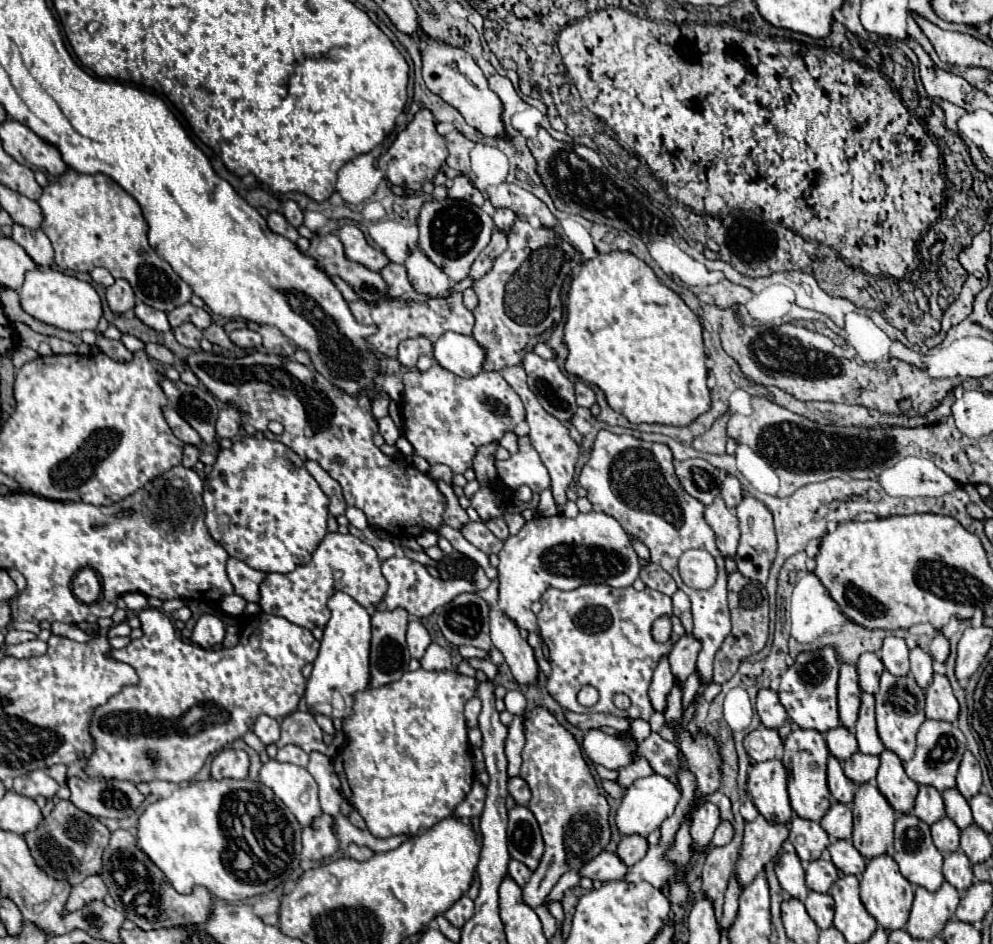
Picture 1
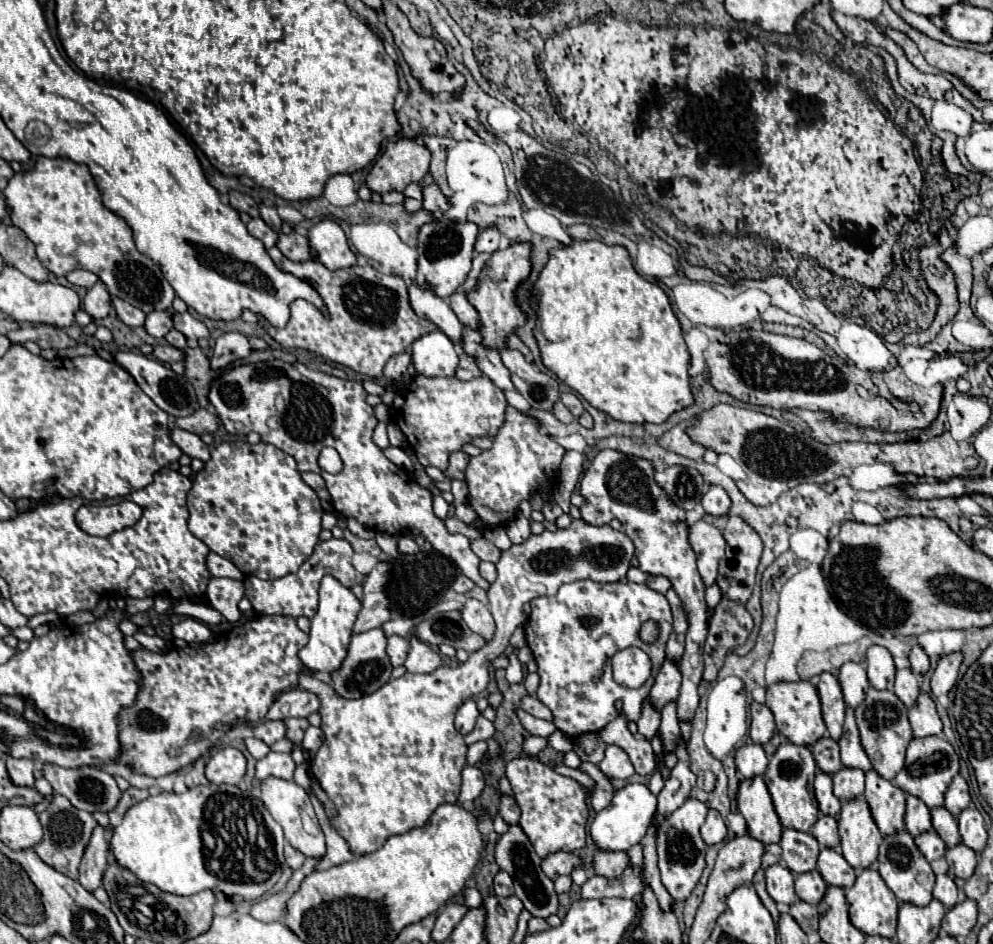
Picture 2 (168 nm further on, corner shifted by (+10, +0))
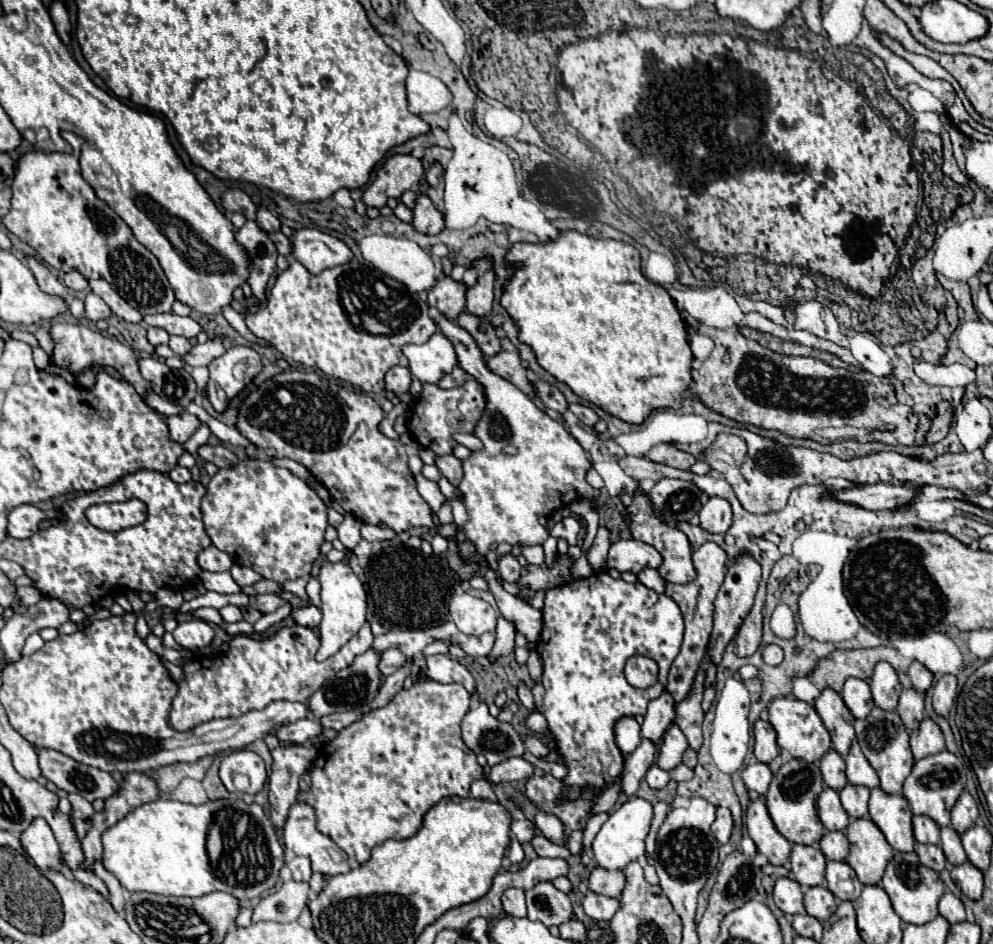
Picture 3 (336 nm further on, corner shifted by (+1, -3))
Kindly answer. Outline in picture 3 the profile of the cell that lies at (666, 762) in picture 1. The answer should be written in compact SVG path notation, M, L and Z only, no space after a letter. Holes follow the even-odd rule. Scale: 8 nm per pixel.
M519 683L517 685L517 693L519 693L519 699L521 699L521 703L529 709L529 711L533 711L535 709L535 703L533 703L533 695L531 695L531 689L525 685L525 683Z

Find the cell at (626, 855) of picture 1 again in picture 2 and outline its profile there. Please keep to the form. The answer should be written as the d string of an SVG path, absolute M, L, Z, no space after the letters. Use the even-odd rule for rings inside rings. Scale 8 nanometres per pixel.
M596 850L594 854L594 868L596 874L614 878L624 872L624 868L630 864L626 852L610 852L610 850Z

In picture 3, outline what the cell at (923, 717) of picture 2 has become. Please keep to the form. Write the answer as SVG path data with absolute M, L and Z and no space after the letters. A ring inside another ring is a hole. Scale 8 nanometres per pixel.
M923 719L917 731L911 731L911 753L915 757L915 761L941 753L945 749L945 739L941 729L931 721L931 719Z

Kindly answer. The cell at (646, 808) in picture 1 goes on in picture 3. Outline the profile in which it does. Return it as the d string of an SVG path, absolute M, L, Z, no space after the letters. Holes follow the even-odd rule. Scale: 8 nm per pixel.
M629 797L619 809L609 813L609 819L603 823L601 831L593 839L593 857L595 863L607 871L623 871L631 861L637 861L645 855L645 837L653 819L653 805L639 797Z

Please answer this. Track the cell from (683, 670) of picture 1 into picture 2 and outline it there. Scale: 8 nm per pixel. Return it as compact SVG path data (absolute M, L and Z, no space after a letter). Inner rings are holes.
M666 658L650 690L650 702L656 708L662 708L666 702L676 700L676 692L680 690L680 680L682 680L680 664L672 658Z

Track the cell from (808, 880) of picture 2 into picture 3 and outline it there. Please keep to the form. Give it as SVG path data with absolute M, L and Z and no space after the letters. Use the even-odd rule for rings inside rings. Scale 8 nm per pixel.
M805 887L805 909L811 917L815 917L817 921L827 921L835 909L837 909L837 899L833 897L833 893L825 887Z

